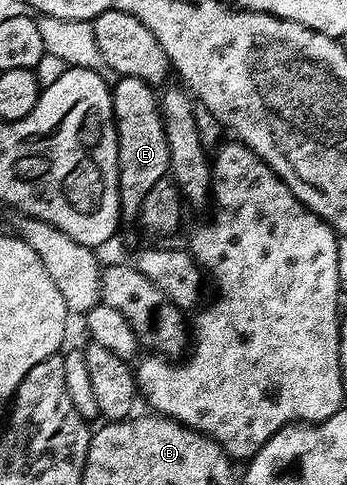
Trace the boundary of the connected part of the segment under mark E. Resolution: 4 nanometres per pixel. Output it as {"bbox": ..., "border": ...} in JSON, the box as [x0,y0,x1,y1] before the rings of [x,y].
{"bbox":[110,77,170,218],"border":[[[119,77],[110,91],[114,123],[118,126],[118,207],[123,218],[137,218],[142,211],[144,195],[156,187],[170,171],[168,139],[164,135],[162,112],[158,110],[159,94],[144,79]]]}

